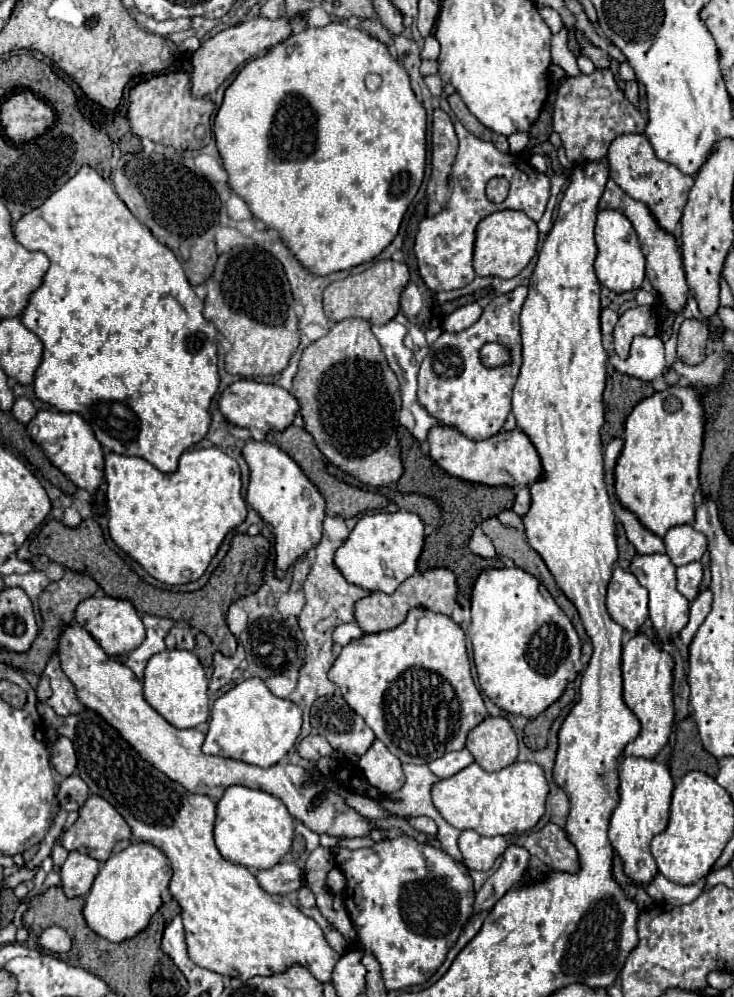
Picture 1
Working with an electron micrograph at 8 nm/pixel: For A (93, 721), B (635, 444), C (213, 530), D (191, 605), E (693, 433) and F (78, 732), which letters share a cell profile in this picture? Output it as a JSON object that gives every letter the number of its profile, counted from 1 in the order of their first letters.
{"A":1,"B":2,"C":3,"D":4,"E":2,"F":1}

